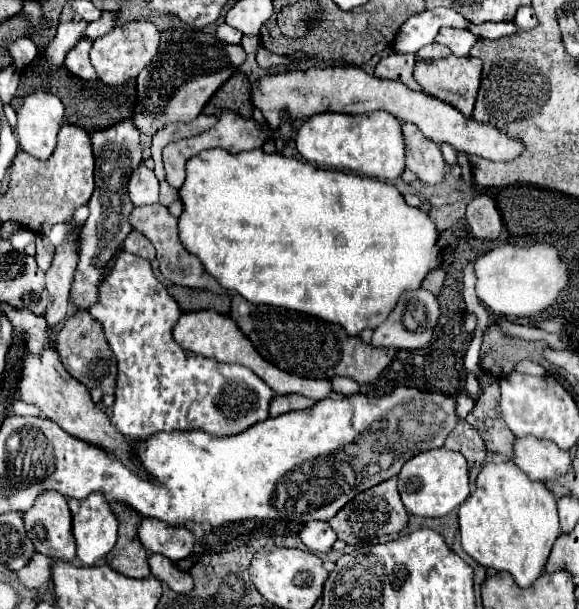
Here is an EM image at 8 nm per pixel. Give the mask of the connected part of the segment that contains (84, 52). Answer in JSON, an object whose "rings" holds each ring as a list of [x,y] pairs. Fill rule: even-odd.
{"rings":[[[79,40],[75,44],[75,48],[69,50],[69,54],[65,56],[65,68],[81,78],[81,80],[95,80],[95,70],[89,62],[89,48],[91,48],[91,42],[89,40]]]}

